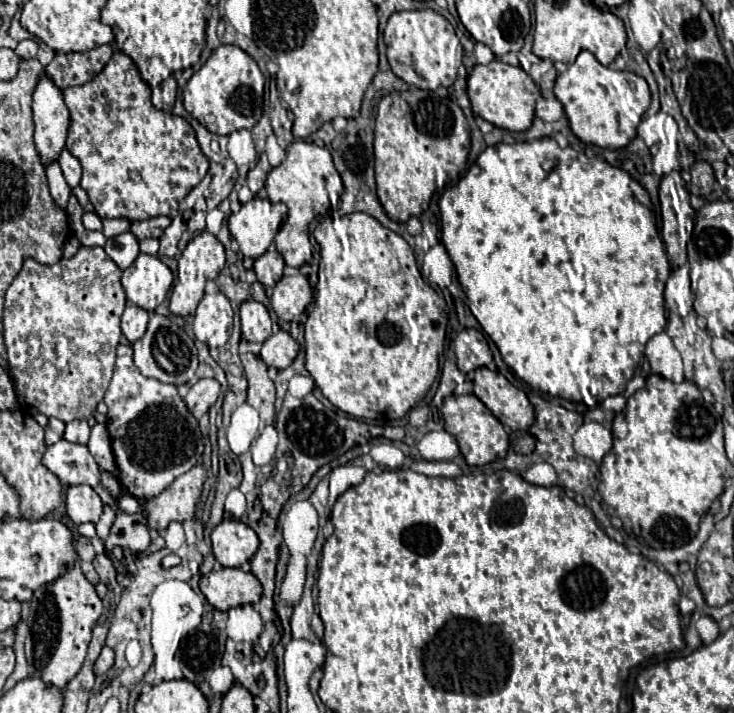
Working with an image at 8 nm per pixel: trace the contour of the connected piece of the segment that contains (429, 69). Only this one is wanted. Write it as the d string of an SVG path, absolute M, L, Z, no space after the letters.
M433 9L393 13L387 21L383 39L393 73L407 85L415 85L419 89L437 89L451 87L455 83L457 69L461 67L463 47L453 25L443 15L435 13Z

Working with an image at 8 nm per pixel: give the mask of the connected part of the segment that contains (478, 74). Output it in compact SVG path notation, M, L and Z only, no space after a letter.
M495 59L487 65L473 67L469 81L467 81L467 95L469 95L471 109L475 115L507 131L527 131L533 123L535 103L541 97L541 91L521 67L511 67Z

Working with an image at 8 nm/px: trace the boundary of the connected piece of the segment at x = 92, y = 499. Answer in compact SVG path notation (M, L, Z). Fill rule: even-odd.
M71 485L67 489L67 515L75 525L91 521L97 523L103 511L103 503L89 485Z

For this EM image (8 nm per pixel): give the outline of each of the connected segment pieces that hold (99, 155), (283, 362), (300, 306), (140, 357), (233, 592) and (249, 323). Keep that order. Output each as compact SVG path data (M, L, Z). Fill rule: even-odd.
M115 51L111 61L93 81L79 87L67 87L63 97L71 113L67 149L73 157L79 159L83 167L81 187L87 191L95 213L99 217L123 217L127 221L145 221L161 215L177 217L179 203L193 187L203 181L209 169L209 161L199 149L193 127L183 117L163 113L153 107L151 89L139 77L135 63L125 53Z
M277 331L263 343L261 359L269 367L275 367L281 371L293 363L297 353L299 353L299 343L287 331Z
M301 273L291 277L281 277L271 295L271 307L279 319L291 321L313 301L313 289Z
M153 313L145 335L133 343L133 361L145 377L157 379L161 383L183 385L189 383L197 371L197 349L193 339L181 327L171 323L167 317Z
M239 567L215 569L201 577L199 587L207 601L219 611L227 611L235 605L255 605L263 593L259 579Z
M247 299L241 305L239 315L241 315L241 331L243 331L243 337L249 343L251 341L263 343L271 335L271 317L269 317L269 311L259 301Z

